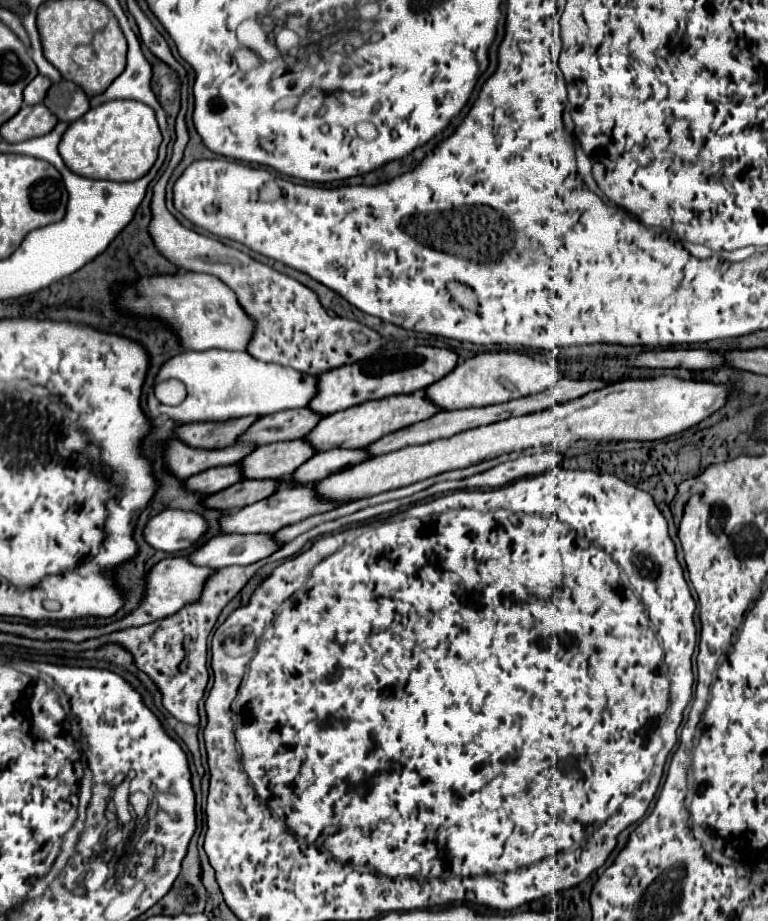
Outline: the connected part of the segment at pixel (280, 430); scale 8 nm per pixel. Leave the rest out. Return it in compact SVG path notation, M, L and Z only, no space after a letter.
M310 407L304 409L286 409L272 415L260 417L240 441L254 441L256 445L266 445L274 441L292 441L298 437L306 437L314 425L322 419L320 413Z

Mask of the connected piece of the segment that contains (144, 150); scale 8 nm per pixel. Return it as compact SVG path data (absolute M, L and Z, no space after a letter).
M118 99L106 101L74 121L60 141L60 155L68 169L82 177L104 181L136 181L152 169L160 143L162 135L152 107L140 101Z

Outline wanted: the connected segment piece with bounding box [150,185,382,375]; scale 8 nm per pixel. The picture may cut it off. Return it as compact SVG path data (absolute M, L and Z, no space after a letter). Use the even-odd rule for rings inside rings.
M156 185L152 195L152 221L150 221L150 235L154 237L154 243L158 245L164 257L178 263L182 269L218 275L238 295L240 305L246 309L250 317L256 319L256 331L248 345L252 357L268 363L294 367L298 371L310 369L310 375L322 375L330 369L360 361L366 355L372 355L374 351L380 349L382 343L376 331L358 321L328 317L326 309L318 301L318 295L300 281L276 271L270 265L252 259L250 255L230 245L224 245L222 241L186 229L166 209L164 195L166 189L162 185ZM352 333L362 333L366 337L366 343L358 343Z

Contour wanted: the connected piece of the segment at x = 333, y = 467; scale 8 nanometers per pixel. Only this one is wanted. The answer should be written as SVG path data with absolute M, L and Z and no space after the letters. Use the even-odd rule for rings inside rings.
M330 449L330 451L320 451L312 457L312 461L306 461L298 469L298 473L292 473L290 479L298 483L314 483L330 477L332 473L344 471L346 467L358 465L362 461L368 461L370 453L366 449Z

